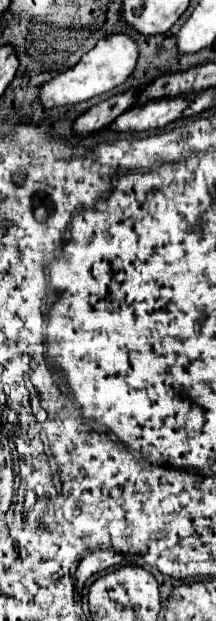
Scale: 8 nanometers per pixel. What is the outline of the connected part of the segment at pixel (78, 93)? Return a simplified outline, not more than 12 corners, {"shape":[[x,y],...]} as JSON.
{"shape":[[109,35],[39,87],[43,109],[67,107],[119,87],[137,47]]}

